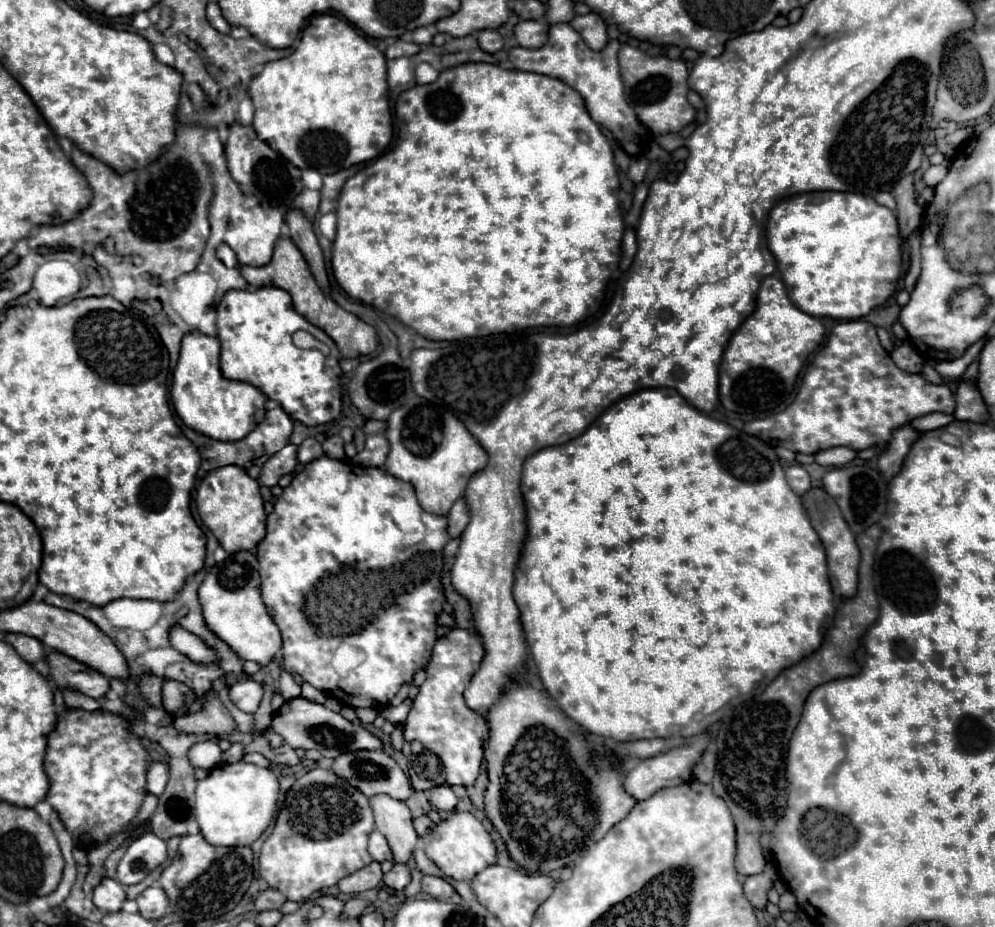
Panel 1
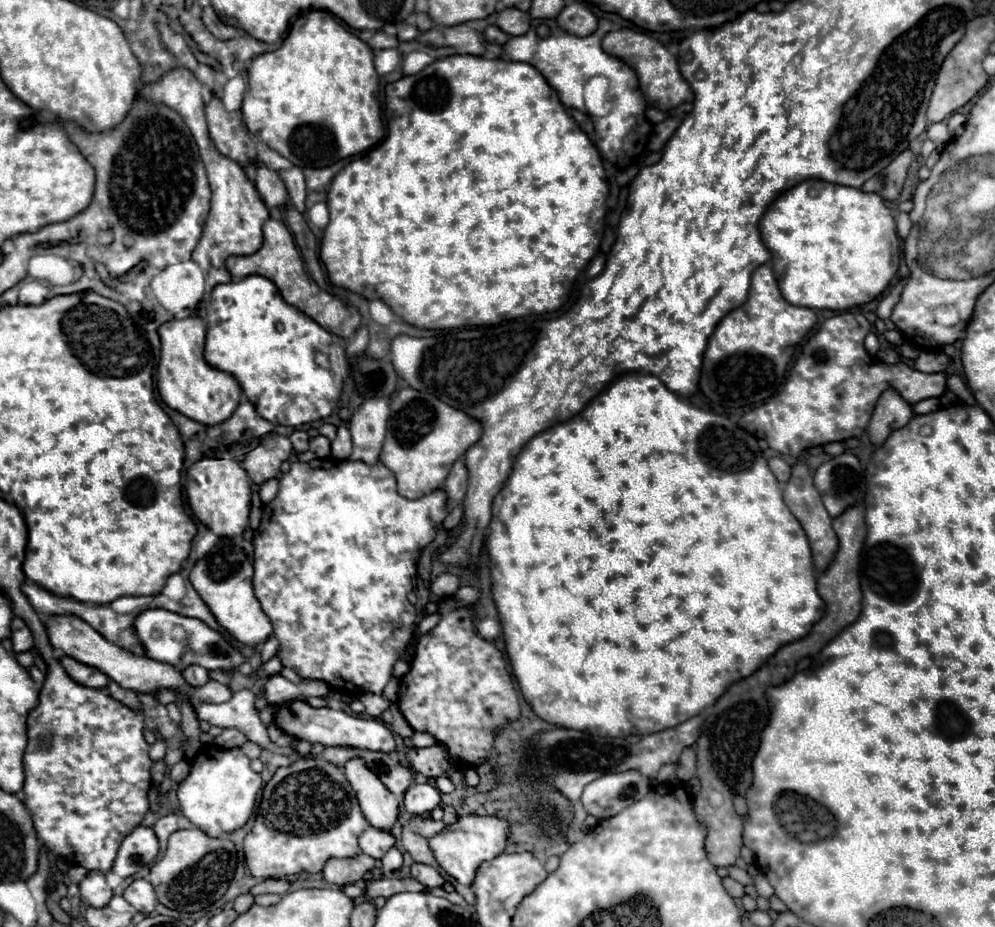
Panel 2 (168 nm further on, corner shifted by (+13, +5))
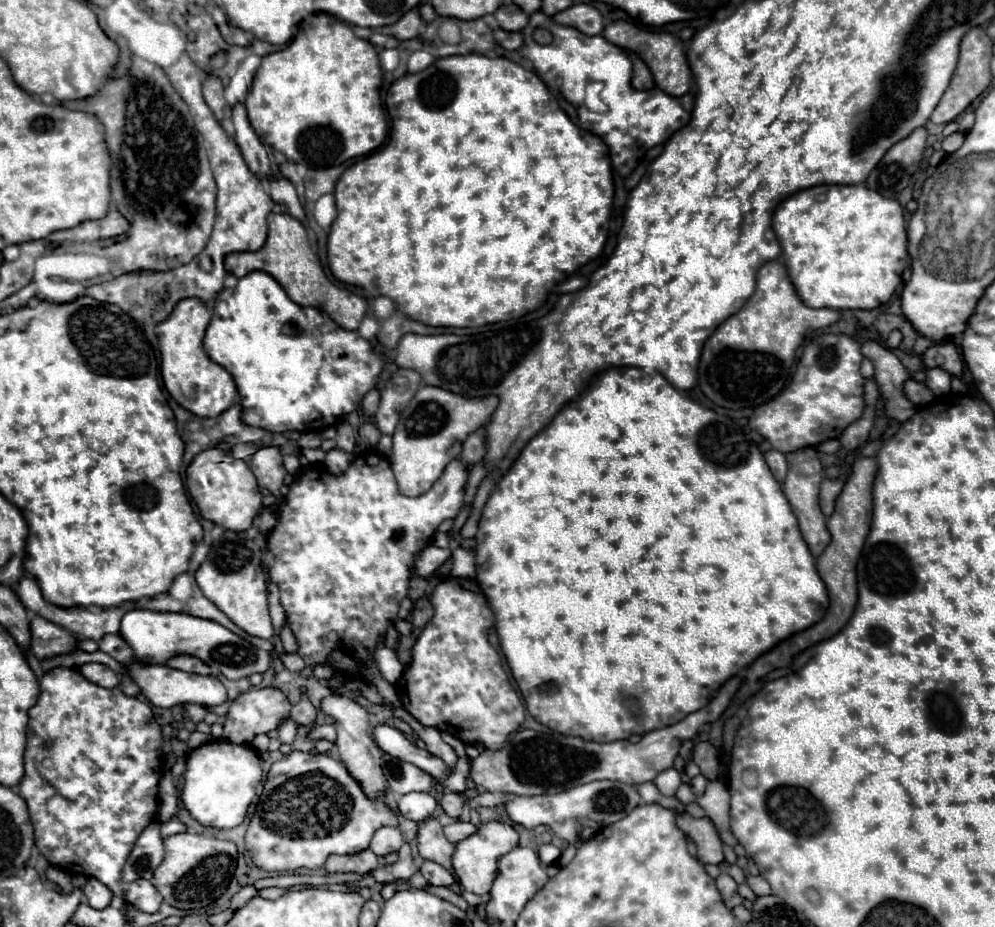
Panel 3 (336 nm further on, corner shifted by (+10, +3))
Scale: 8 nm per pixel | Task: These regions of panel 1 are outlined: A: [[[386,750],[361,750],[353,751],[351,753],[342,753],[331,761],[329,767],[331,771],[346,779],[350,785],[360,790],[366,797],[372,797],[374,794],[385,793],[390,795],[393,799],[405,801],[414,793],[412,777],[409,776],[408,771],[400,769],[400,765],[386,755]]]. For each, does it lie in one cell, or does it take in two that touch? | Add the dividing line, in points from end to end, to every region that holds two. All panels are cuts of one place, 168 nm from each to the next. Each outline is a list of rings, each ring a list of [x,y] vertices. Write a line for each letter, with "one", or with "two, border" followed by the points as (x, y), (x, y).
A: one

